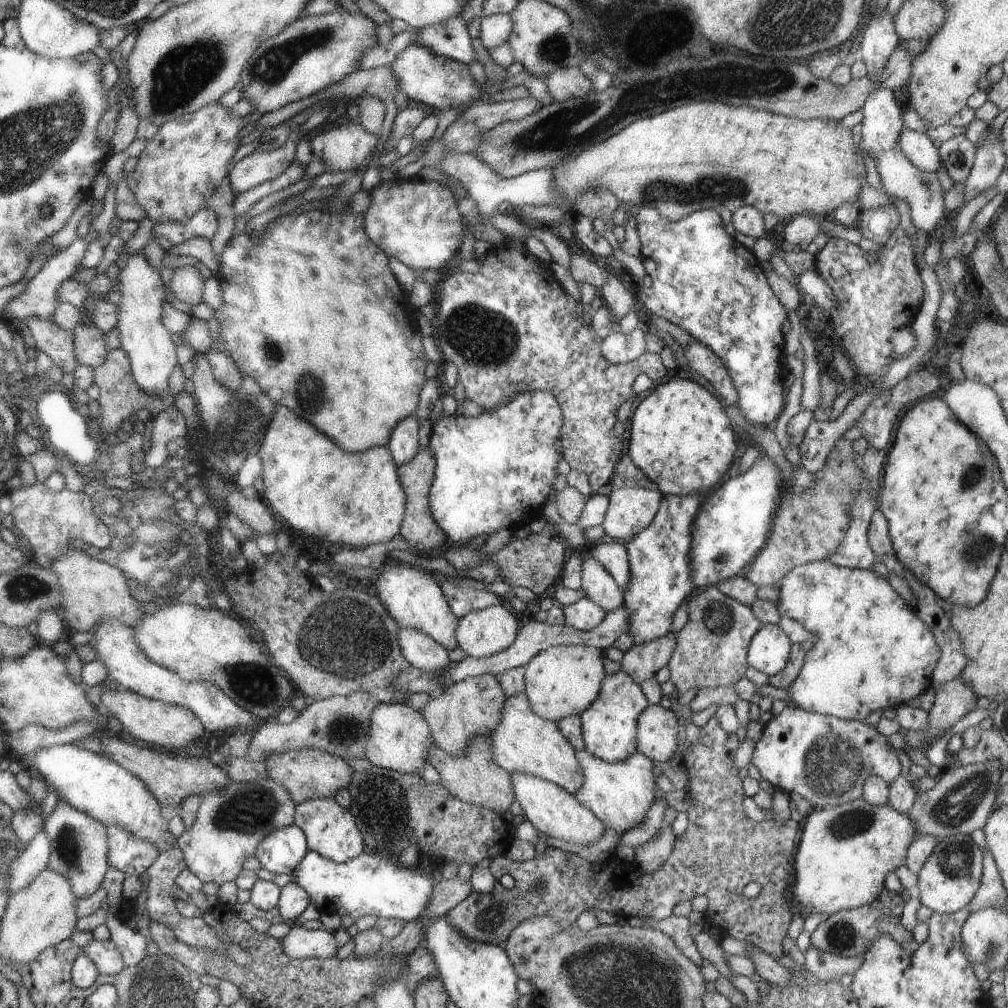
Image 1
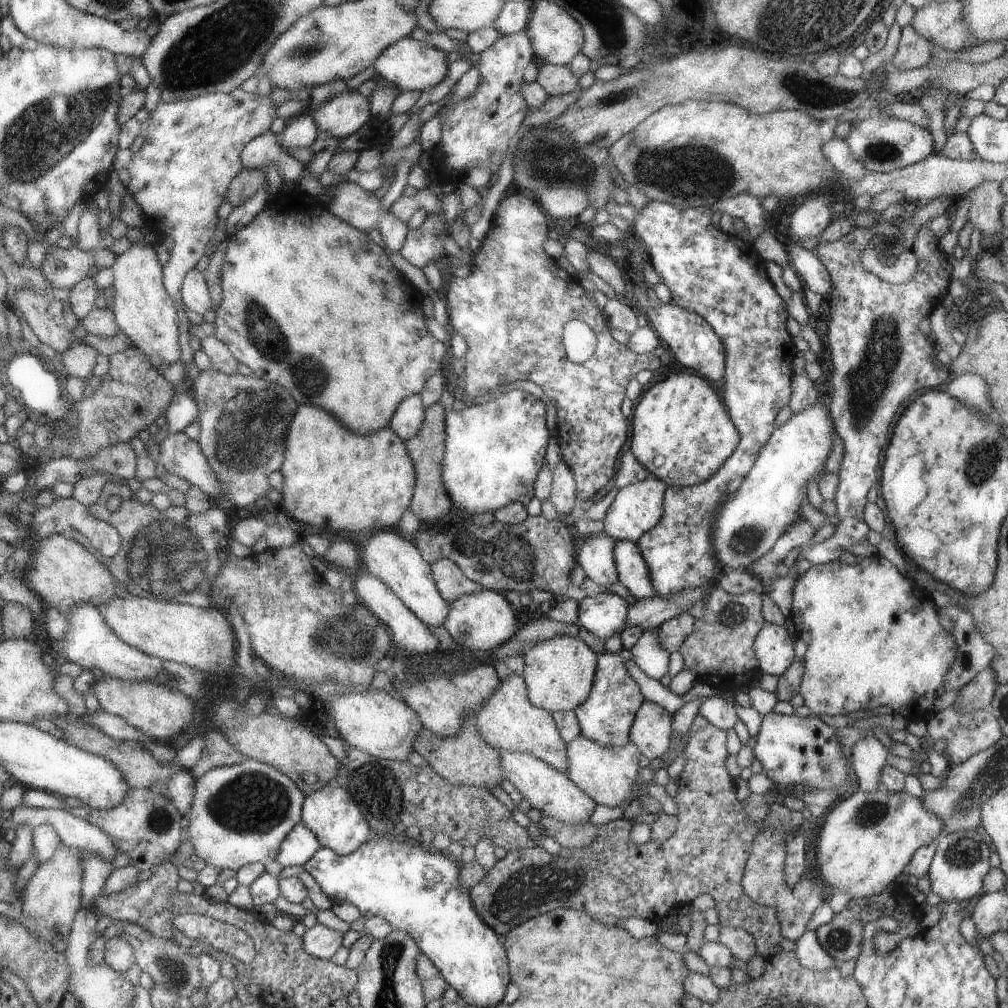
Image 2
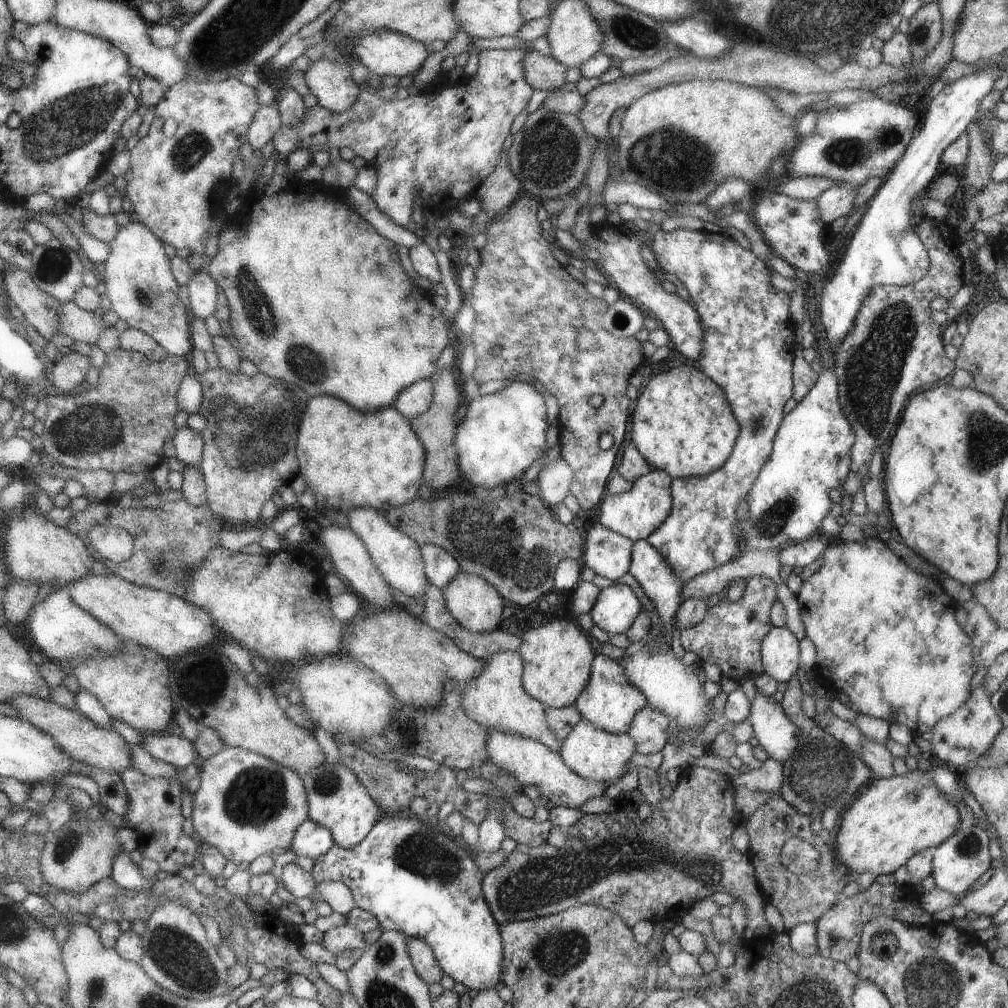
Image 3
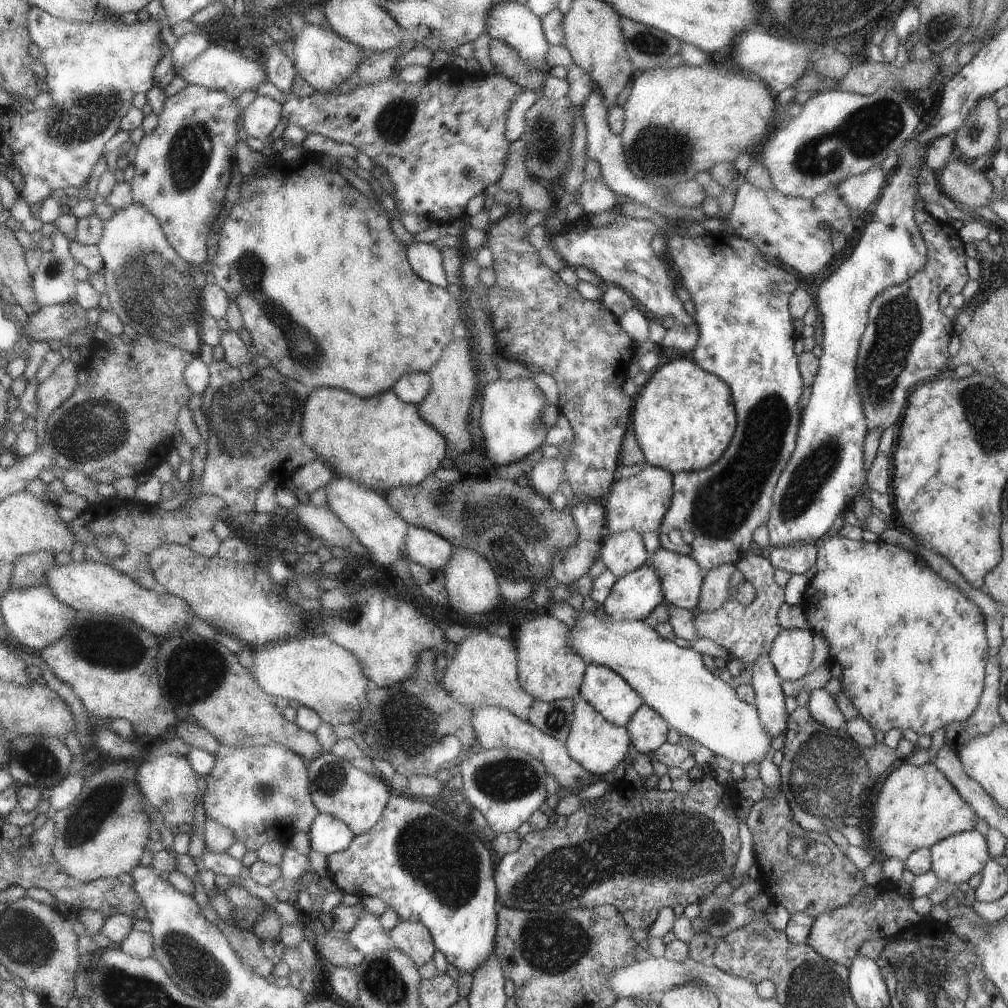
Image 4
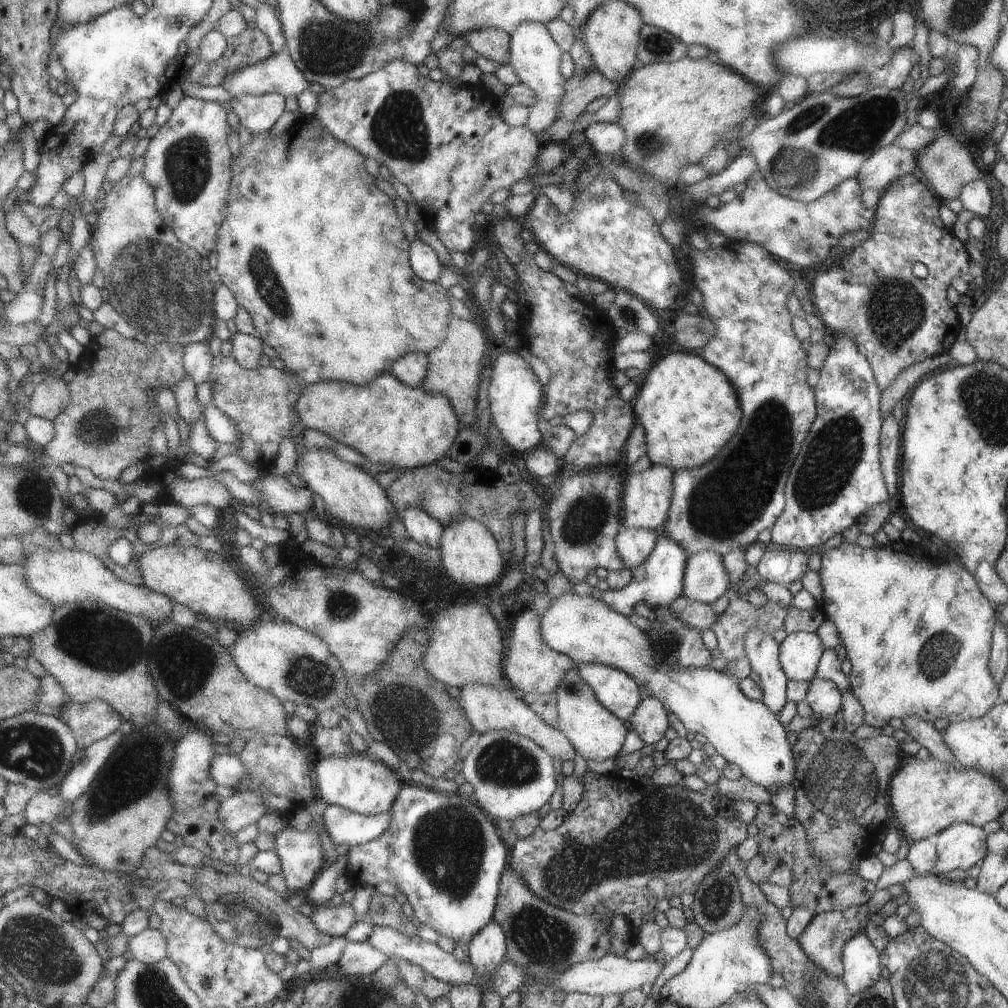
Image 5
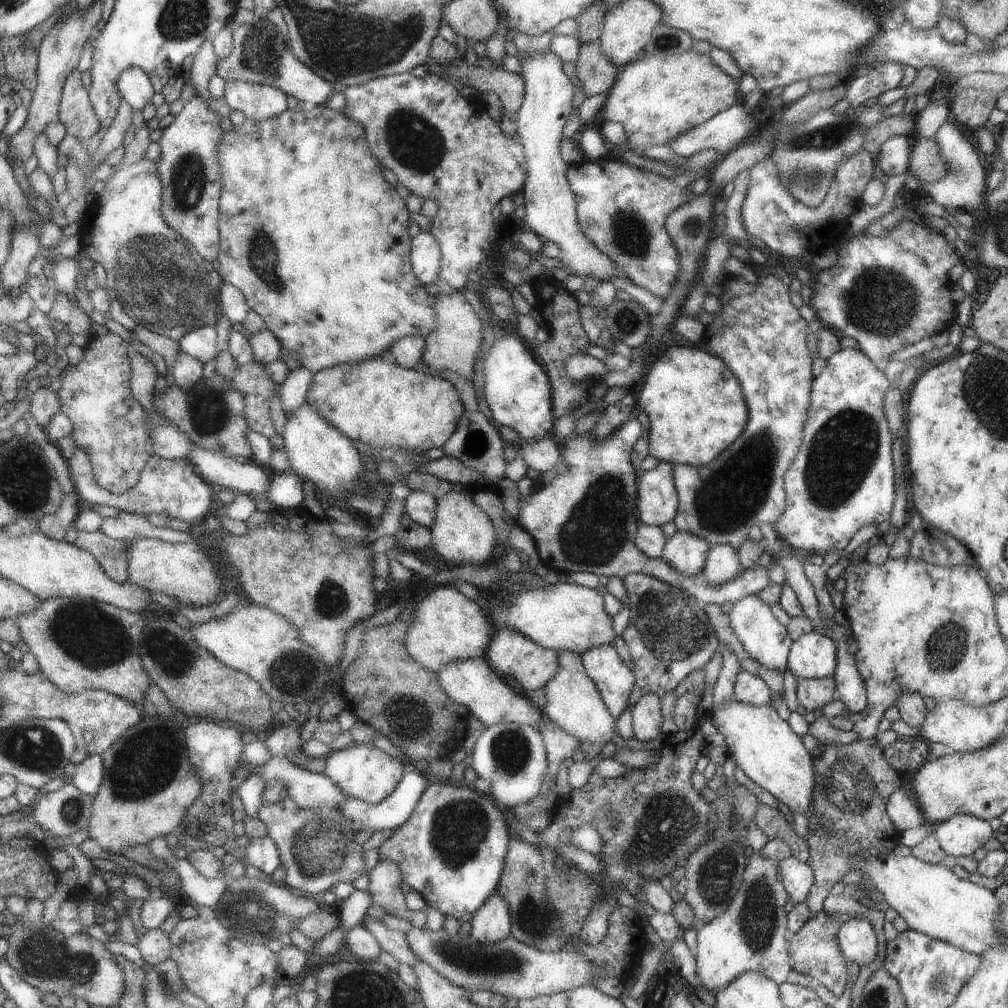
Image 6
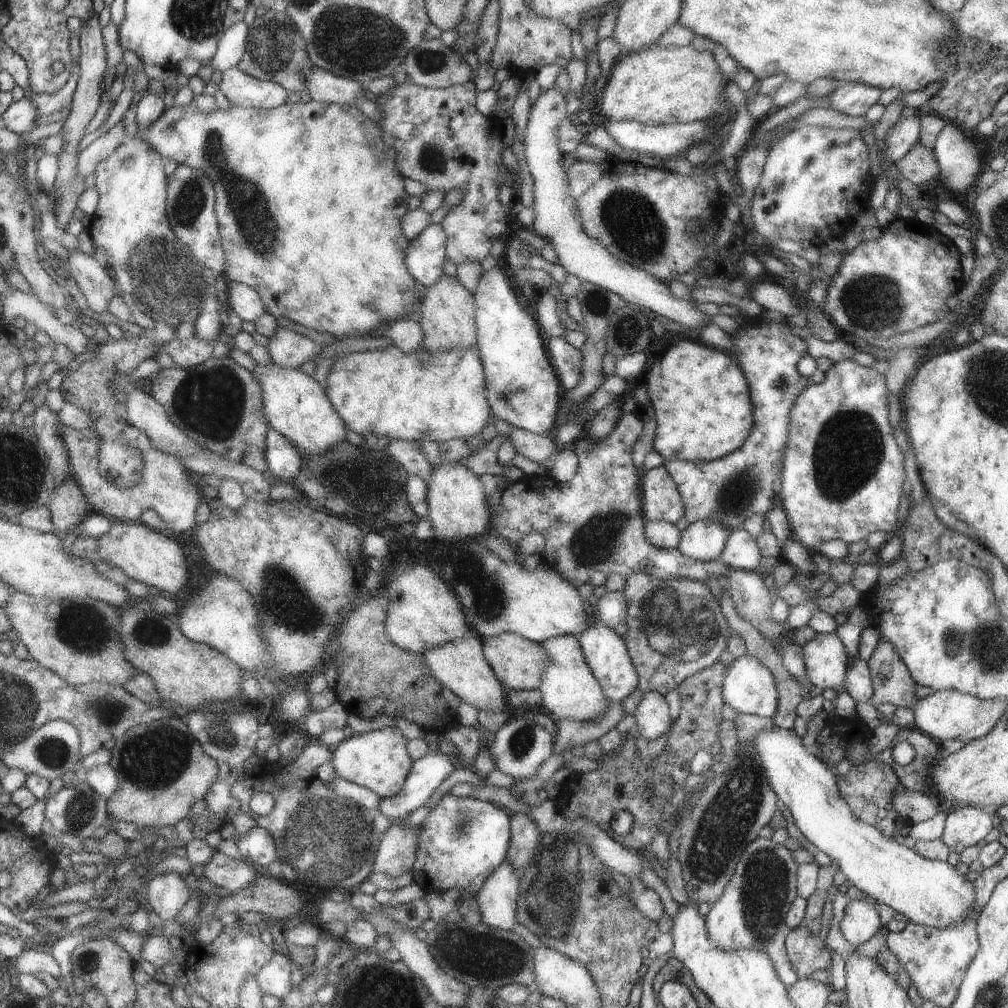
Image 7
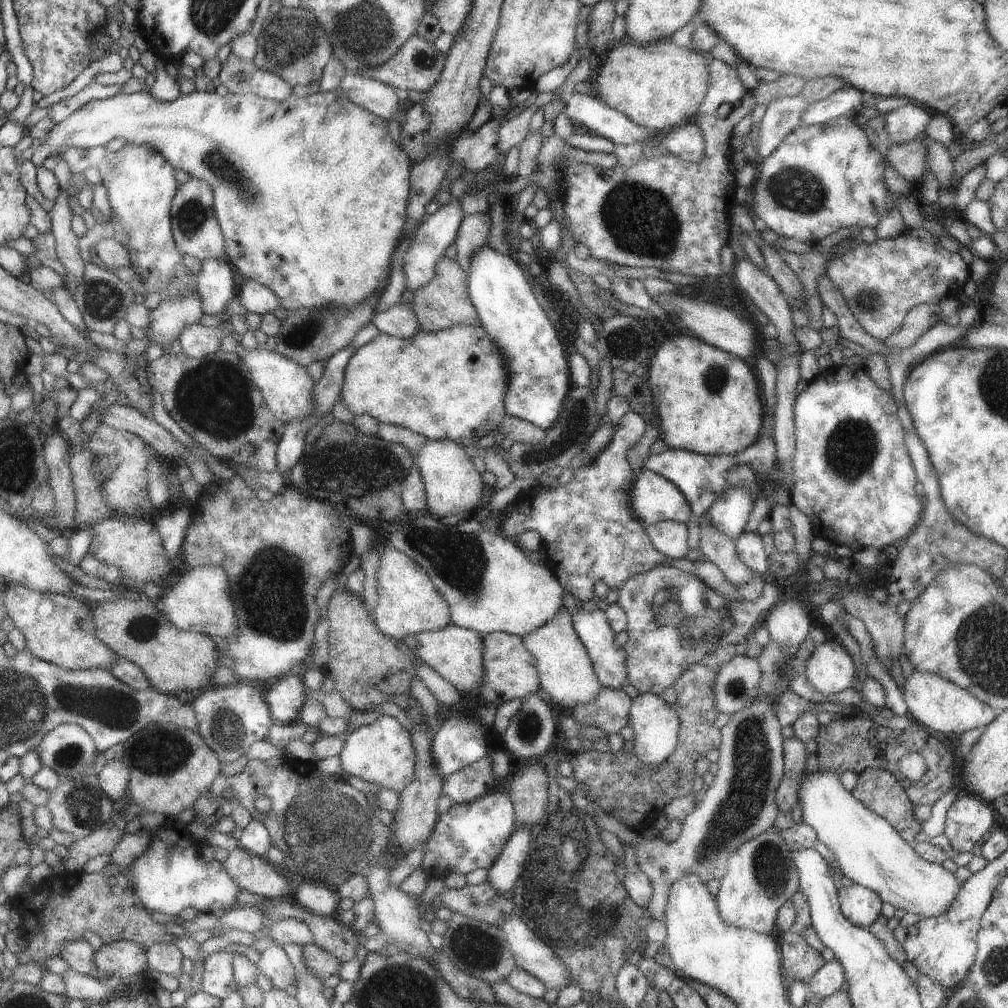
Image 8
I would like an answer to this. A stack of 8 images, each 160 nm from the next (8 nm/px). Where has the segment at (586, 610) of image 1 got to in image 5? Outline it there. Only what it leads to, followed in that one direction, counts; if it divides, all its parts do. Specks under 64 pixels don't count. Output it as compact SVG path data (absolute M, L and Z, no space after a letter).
M660 536L650 556L638 568L631 570L630 582L621 589L606 589L601 601L627 617L634 613L634 606L638 603L644 603L651 609L668 609L671 602L681 595L687 555L670 537Z

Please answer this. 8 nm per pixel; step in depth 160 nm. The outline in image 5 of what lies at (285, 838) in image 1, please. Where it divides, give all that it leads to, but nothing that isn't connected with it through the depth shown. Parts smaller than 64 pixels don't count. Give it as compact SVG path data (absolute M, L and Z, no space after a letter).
M328 805L322 820L335 846L348 844L353 847L382 835L391 823L391 816L391 808L380 815L364 816L338 805Z

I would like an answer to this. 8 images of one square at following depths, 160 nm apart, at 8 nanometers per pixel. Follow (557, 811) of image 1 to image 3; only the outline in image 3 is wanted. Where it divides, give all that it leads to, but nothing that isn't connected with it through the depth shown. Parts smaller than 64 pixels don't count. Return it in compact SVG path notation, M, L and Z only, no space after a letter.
M494 729L488 731L487 748L490 760L495 766L514 775L521 785L538 788L542 792L542 796L552 804L556 804L557 807L580 809L589 798L602 796L606 788L610 786L578 776L566 766L558 753L552 752L547 746L539 742Z

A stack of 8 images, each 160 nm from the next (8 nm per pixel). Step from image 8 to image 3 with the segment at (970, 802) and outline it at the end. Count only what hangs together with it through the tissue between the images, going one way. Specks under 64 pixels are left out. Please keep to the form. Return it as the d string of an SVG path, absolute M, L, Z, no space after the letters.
M962 825L952 836L942 844L933 848L932 876L935 886L953 895L972 890L975 882L991 867L992 856L988 853L990 838L986 831L971 825Z

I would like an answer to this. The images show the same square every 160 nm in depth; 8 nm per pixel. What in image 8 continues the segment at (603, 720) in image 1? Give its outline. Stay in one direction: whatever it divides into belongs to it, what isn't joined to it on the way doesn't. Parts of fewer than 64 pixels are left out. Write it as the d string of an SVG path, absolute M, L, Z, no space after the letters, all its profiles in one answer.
M578 605L571 616L574 630L587 650L593 664L594 672L602 687L620 690L624 684L628 684L629 676L625 665L626 653L624 646L618 642L618 636L612 630L604 611L592 605Z

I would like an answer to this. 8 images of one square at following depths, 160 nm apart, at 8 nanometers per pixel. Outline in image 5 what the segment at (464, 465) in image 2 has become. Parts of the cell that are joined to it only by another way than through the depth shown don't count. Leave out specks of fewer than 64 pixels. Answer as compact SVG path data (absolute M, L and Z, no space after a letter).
M502 347L497 360L494 360L494 363L492 363L491 373L490 386L488 386L488 398L492 414L491 422L500 431L500 443L503 445L507 444L514 452L522 452L522 454L541 446L543 435L538 429L538 421L542 420L540 408L544 404L545 392L544 386L540 383L536 374L516 351L503 349Z

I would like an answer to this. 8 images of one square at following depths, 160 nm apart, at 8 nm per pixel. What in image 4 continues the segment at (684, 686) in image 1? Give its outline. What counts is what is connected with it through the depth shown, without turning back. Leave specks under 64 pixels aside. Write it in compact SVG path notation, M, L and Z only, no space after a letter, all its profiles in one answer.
M751 551L748 555L742 556L735 566L742 571L744 579L754 587L754 600L747 605L736 600L727 600L712 612L693 616L694 626L697 627L697 634L702 640L710 640L710 644L726 648L732 659L742 660L742 664L752 666L759 656L769 654L775 636L783 630L778 624L778 609L785 602L785 592L774 580L776 569L768 560L765 551Z

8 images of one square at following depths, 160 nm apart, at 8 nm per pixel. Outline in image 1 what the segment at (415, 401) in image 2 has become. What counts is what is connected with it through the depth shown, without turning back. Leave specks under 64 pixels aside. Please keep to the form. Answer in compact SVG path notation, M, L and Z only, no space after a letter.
M407 417L397 424L393 434L390 435L386 448L390 451L390 456L393 456L398 467L409 463L419 453L418 430L420 430L420 426L416 419Z

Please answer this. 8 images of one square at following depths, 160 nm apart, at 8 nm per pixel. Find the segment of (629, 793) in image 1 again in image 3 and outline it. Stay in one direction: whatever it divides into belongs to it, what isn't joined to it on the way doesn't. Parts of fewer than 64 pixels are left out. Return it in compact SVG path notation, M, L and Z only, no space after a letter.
M580 719L572 729L572 732L562 741L559 755L572 772L583 779L611 785L617 783L626 773L629 760L634 756L635 742L628 733L614 734L588 723L586 719Z

